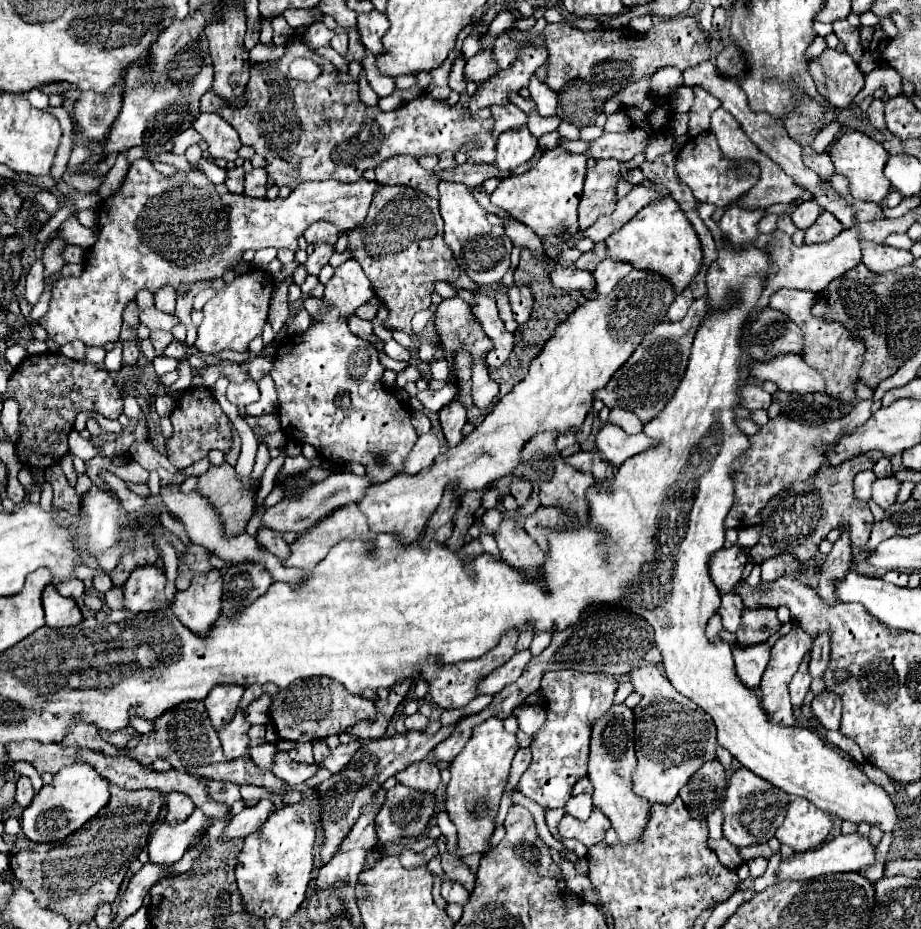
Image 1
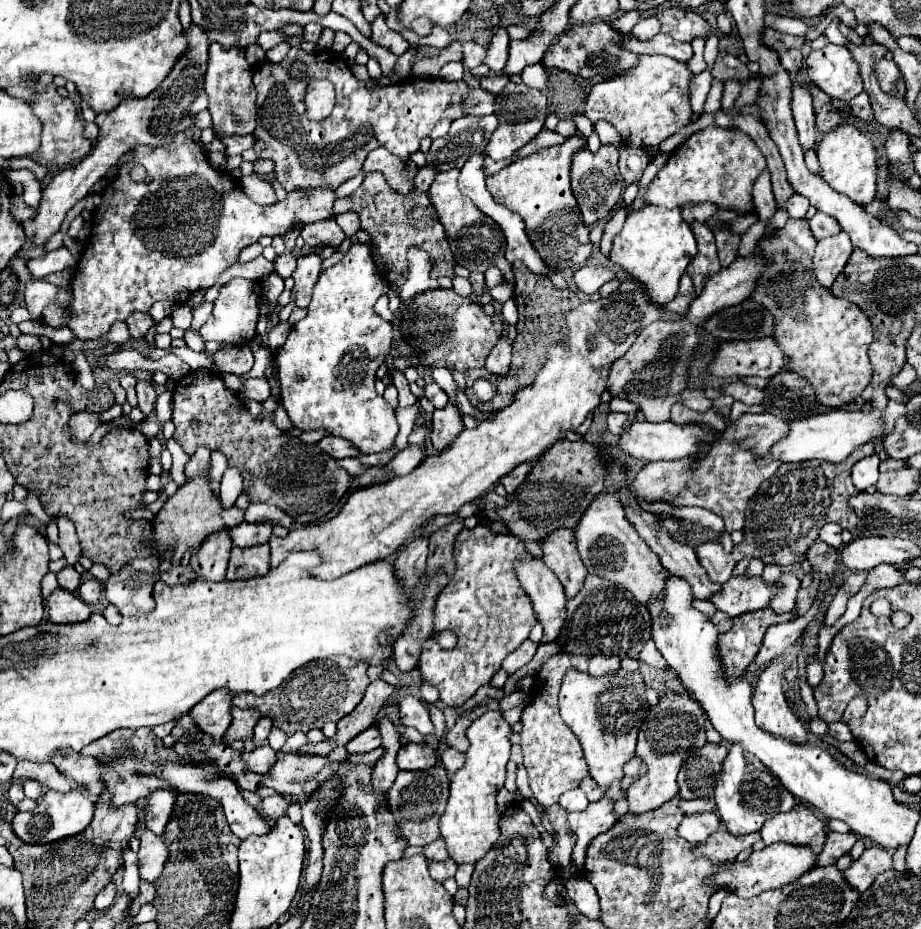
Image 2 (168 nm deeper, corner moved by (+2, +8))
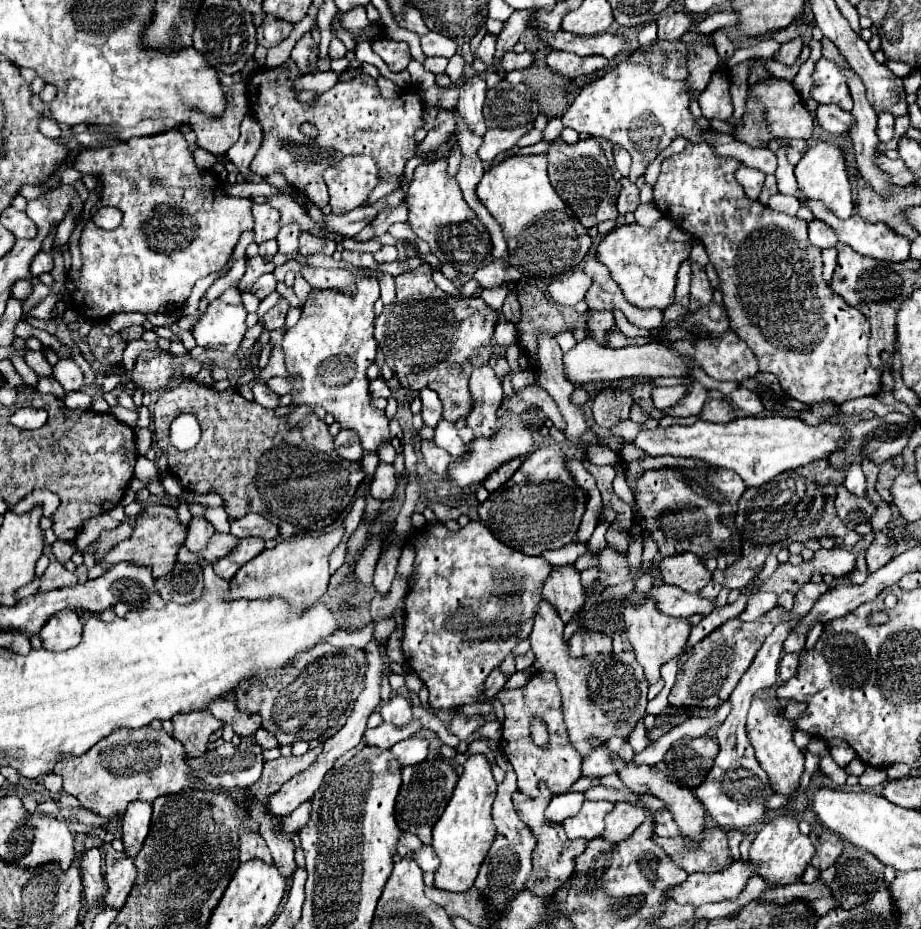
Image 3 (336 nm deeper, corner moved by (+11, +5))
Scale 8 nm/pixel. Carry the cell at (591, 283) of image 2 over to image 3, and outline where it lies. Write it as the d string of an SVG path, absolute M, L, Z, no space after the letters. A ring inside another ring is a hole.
M575 271L575 273L571 273L559 281L553 281L547 287L547 293L555 303L573 307L579 301L583 301L589 287L591 287L591 279L583 271Z

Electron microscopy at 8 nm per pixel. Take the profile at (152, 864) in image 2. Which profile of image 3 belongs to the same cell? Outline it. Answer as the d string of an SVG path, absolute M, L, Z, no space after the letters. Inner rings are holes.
M85 837L83 847L99 847L105 853L105 883L107 883L107 893L101 899L103 907L111 909L121 909L133 881L137 877L137 869L133 865L133 859L125 857L123 851L115 851L109 843L101 843L99 837Z

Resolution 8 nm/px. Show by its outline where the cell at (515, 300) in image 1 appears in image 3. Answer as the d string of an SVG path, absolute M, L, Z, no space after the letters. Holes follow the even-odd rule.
M499 321L495 327L495 343L499 347L509 347L517 343L517 329L509 321Z

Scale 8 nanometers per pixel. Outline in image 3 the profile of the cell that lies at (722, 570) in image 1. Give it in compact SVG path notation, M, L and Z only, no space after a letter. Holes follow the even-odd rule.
M679 553L673 557L665 557L659 563L657 571L659 571L661 583L675 585L691 593L701 591L711 581L711 573L705 569L703 561L691 553Z

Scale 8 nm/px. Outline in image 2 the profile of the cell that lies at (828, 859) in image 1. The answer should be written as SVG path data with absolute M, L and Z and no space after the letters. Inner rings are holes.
M770 844L760 852L752 852L752 856L742 864L738 860L732 862L730 868L718 872L712 880L708 880L710 886L714 888L728 888L740 898L752 898L758 896L760 892L782 888L784 884L792 884L792 880L798 880L804 872L814 868L818 862L818 854L814 854L808 846L794 846L794 844Z

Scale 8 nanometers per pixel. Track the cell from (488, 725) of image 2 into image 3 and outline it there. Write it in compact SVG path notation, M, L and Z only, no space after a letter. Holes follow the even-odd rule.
M473 755L465 761L463 767L465 771L457 781L455 793L445 813L433 827L433 849L441 859L439 871L435 871L435 887L453 893L461 893L473 887L475 875L479 873L479 867L497 835L491 819L491 807L497 789L491 766L483 755Z

